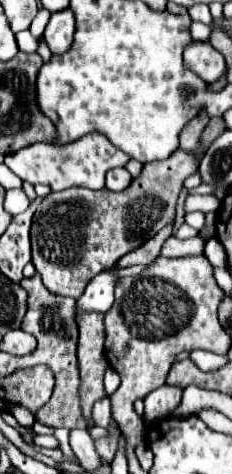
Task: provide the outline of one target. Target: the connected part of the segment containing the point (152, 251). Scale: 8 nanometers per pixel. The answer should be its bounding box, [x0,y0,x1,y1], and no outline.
[116,225,172,269]

